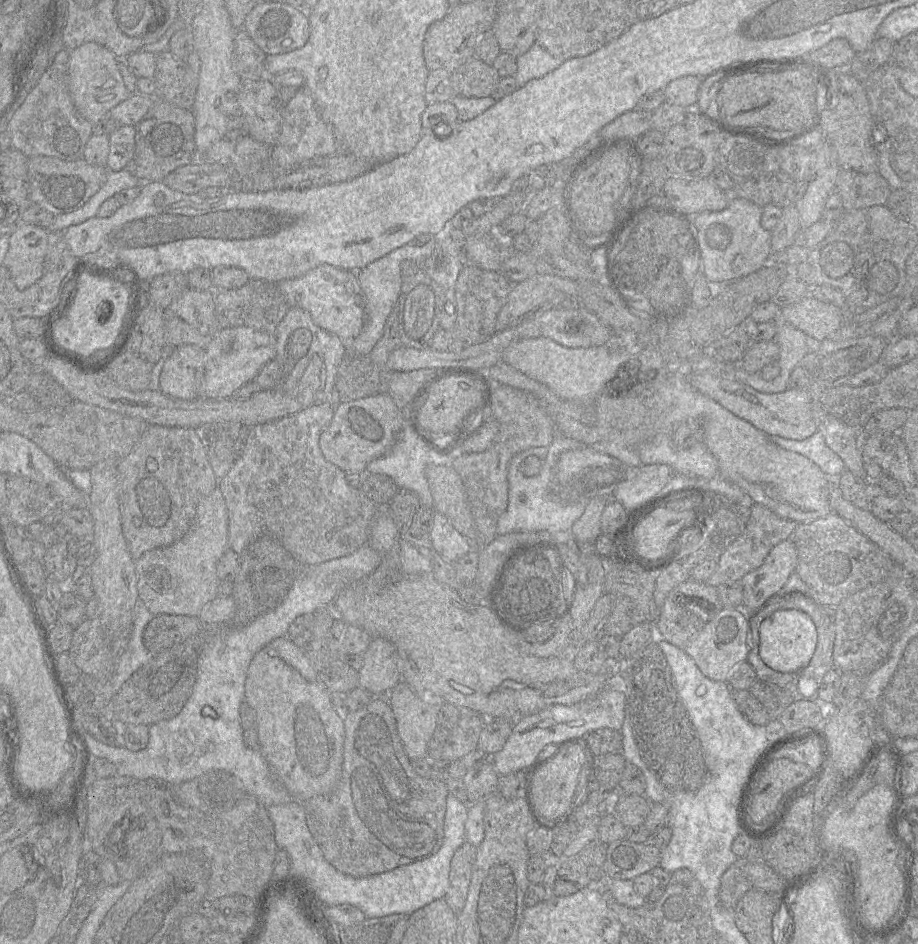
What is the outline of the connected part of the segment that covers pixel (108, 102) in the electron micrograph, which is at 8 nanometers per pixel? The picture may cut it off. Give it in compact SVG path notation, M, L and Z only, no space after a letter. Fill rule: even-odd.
M92 41L70 51L68 90L75 108L92 124L98 123L112 108L131 95L120 73L118 57L106 47Z

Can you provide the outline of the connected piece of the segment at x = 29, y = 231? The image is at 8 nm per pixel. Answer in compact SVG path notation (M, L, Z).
M20 224L11 234L3 265L19 290L27 289L41 278L47 243L48 231L39 226Z

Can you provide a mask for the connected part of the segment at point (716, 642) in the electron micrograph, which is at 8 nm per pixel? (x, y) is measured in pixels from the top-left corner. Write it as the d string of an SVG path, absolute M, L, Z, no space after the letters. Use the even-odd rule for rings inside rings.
M741 608L722 609L703 630L689 643L685 652L695 661L701 672L713 681L728 682L730 672L741 662L747 660L748 631L752 621Z

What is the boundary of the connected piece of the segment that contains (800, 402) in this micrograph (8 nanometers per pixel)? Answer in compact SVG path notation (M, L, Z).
M690 372L688 380L698 392L713 399L736 416L750 422L768 436L804 440L818 431L812 401L806 389L787 389L781 393L765 394L736 380L722 379L709 372Z

